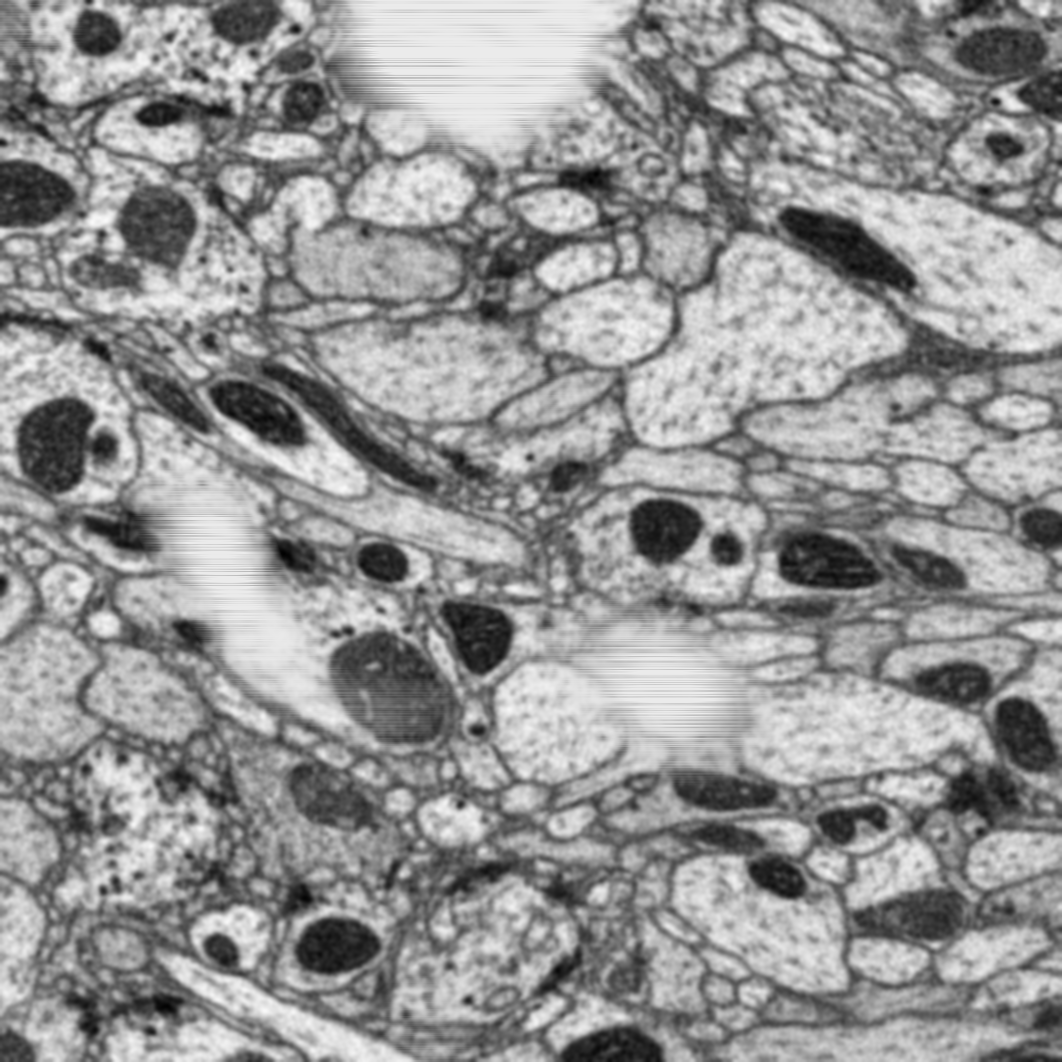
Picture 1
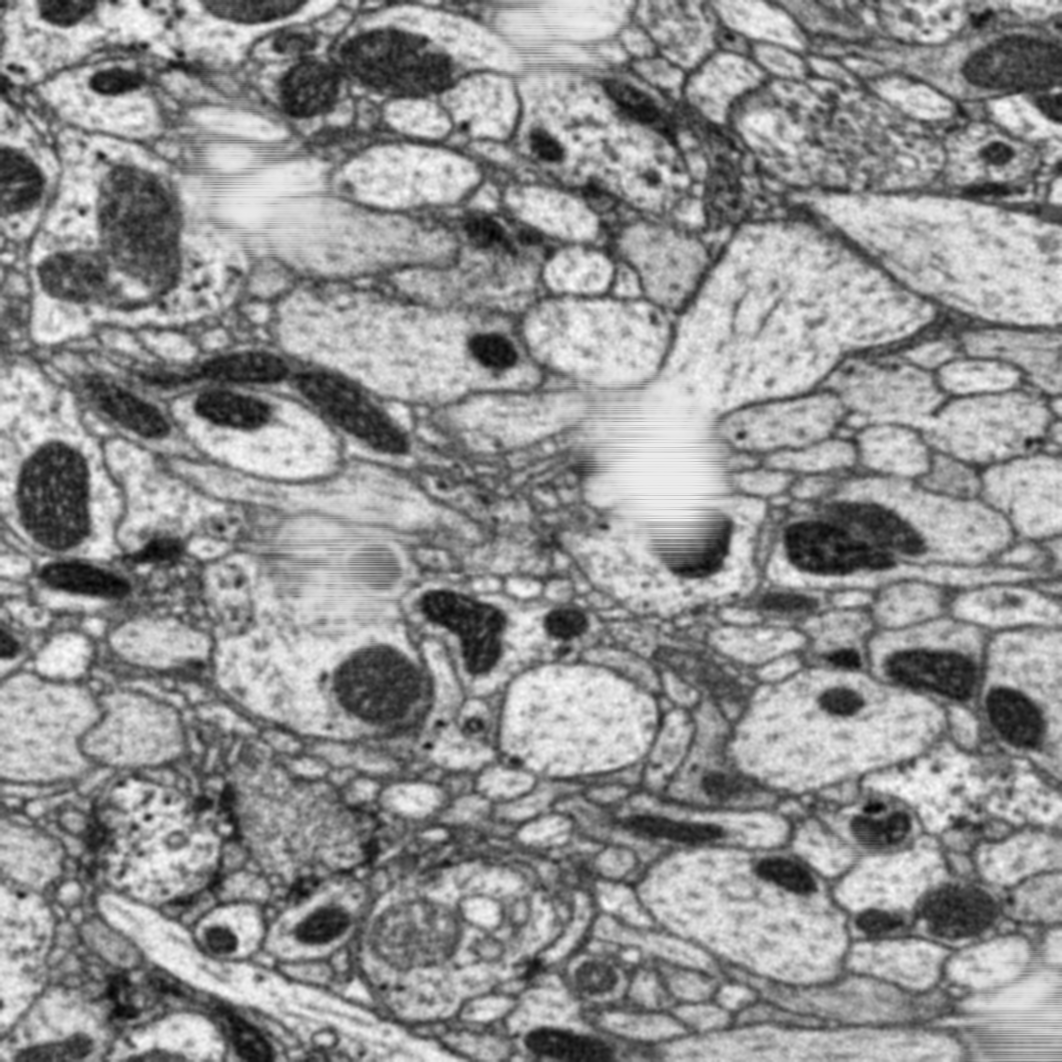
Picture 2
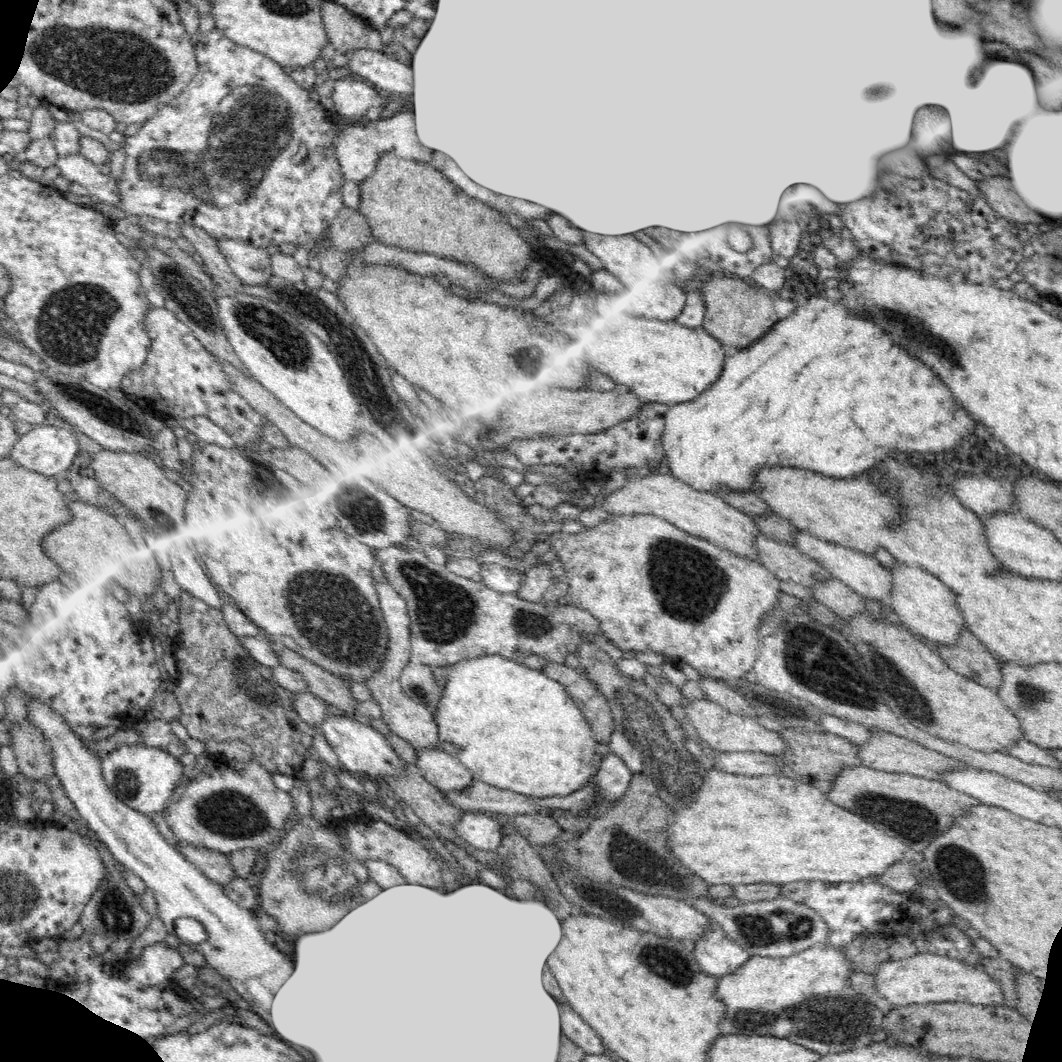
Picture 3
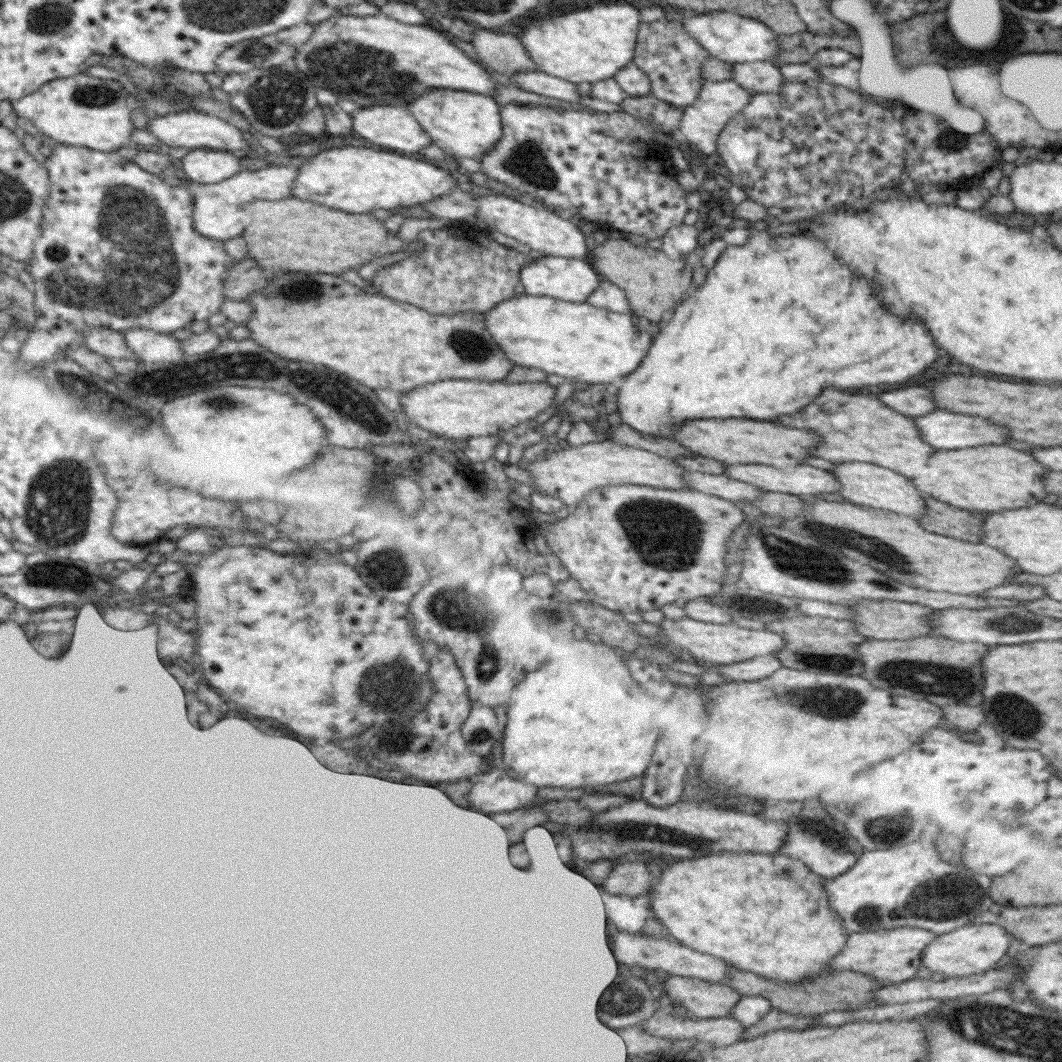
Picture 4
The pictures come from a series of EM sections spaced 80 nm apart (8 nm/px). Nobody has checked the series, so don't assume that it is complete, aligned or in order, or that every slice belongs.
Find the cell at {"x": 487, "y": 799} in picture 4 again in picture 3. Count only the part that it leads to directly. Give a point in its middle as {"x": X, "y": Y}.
{"x": 441, "y": 770}

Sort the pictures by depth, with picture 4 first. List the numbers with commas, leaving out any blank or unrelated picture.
4, 2, 3, 1

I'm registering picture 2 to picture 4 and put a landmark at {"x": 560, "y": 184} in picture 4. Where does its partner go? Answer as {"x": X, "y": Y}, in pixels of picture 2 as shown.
{"x": 565, "y": 153}

